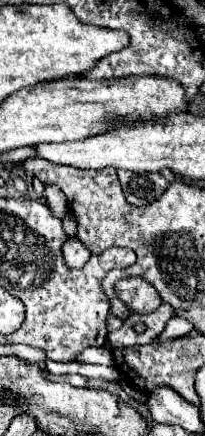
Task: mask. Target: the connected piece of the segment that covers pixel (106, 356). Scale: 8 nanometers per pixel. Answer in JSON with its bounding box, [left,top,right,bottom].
[77,347,113,365]

